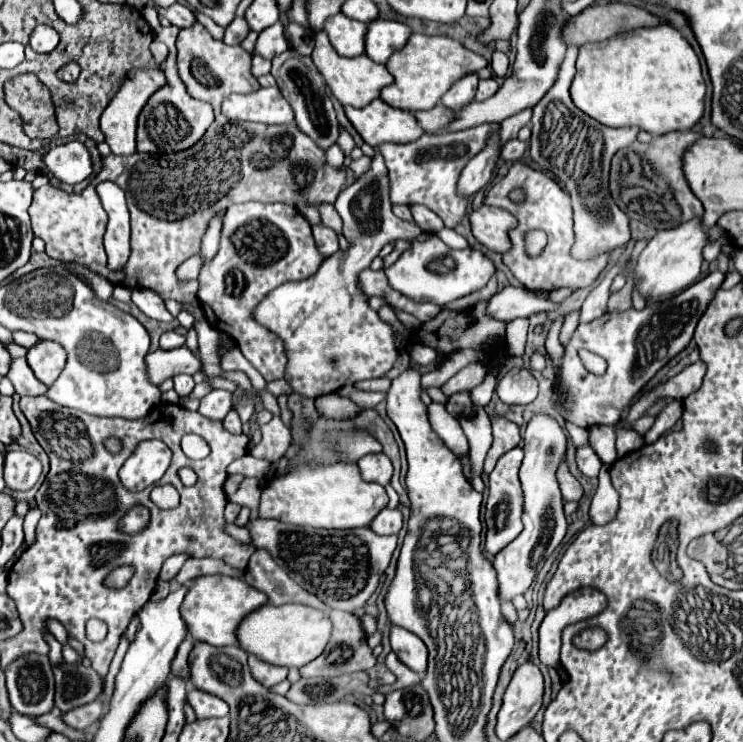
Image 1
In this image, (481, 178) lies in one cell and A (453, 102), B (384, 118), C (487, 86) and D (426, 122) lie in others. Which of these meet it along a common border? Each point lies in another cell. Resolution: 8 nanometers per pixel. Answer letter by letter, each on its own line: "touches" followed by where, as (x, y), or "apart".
A: apart
B: apart
C: apart
D: apart

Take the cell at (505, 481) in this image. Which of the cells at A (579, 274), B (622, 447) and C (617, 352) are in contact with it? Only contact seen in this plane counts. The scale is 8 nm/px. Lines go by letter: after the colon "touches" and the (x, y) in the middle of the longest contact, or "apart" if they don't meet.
A: apart
B: apart
C: apart

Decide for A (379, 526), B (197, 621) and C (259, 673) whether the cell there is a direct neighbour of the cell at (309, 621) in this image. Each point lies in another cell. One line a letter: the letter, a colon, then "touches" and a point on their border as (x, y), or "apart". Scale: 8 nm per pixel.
A: apart
B: touches (243, 618)
C: touches (269, 662)

